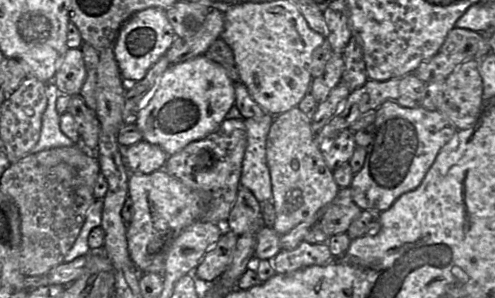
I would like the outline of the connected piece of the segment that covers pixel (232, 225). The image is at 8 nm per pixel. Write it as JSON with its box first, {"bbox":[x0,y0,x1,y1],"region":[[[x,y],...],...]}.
{"bbox":[226,187,261,236],"region":[[[246,187],[238,188],[236,200],[226,221],[226,229],[240,236],[261,217],[261,203]]]}

